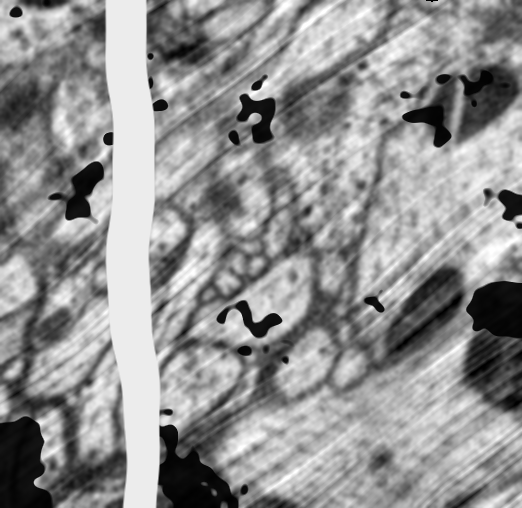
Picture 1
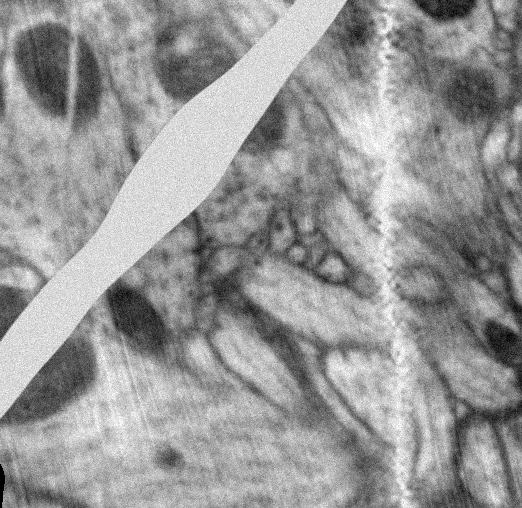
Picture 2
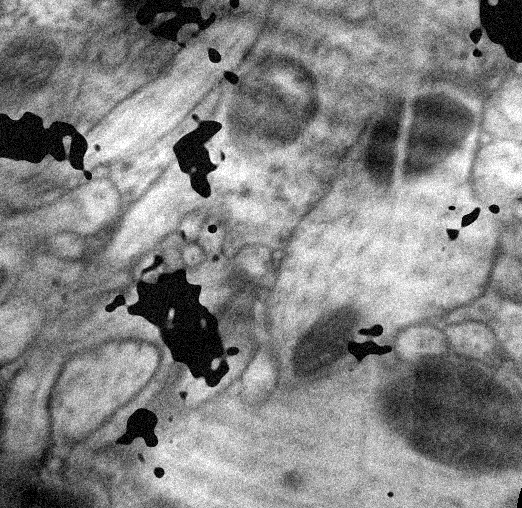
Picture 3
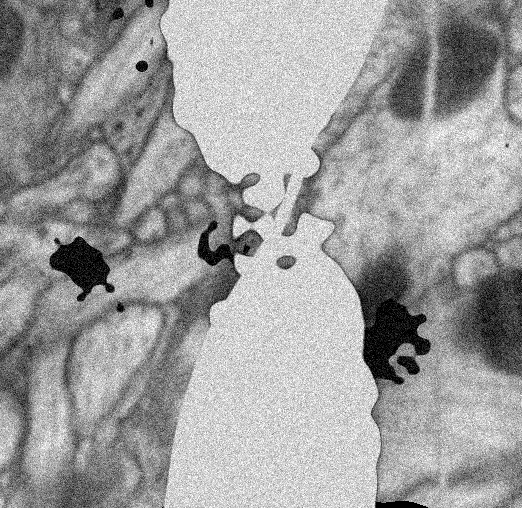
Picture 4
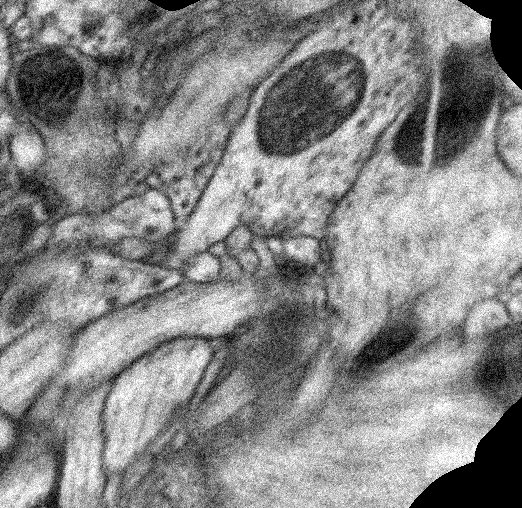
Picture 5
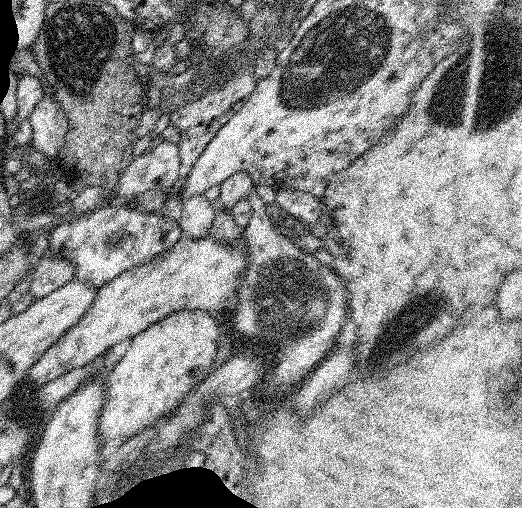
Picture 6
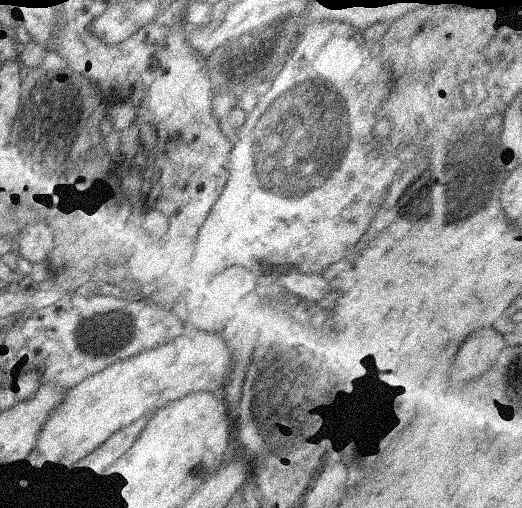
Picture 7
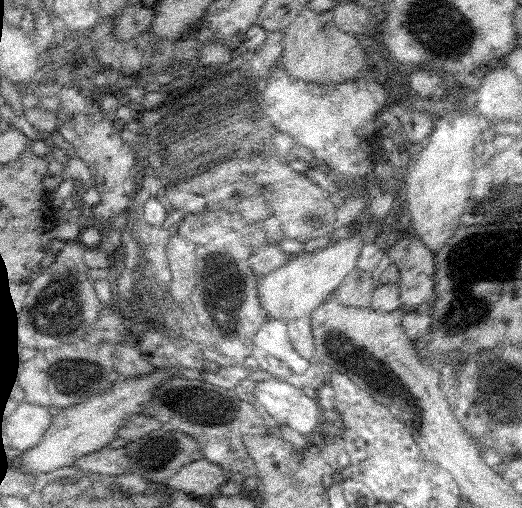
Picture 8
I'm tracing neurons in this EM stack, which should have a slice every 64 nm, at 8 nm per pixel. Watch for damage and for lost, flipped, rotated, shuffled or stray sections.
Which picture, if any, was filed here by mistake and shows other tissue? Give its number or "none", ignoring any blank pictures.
8

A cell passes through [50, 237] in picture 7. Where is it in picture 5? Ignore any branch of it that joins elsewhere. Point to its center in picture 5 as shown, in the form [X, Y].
[27, 149]

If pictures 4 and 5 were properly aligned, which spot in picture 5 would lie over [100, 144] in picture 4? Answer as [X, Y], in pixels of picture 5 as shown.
[157, 192]

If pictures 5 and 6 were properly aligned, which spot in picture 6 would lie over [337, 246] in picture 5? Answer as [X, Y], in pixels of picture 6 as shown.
[341, 208]

